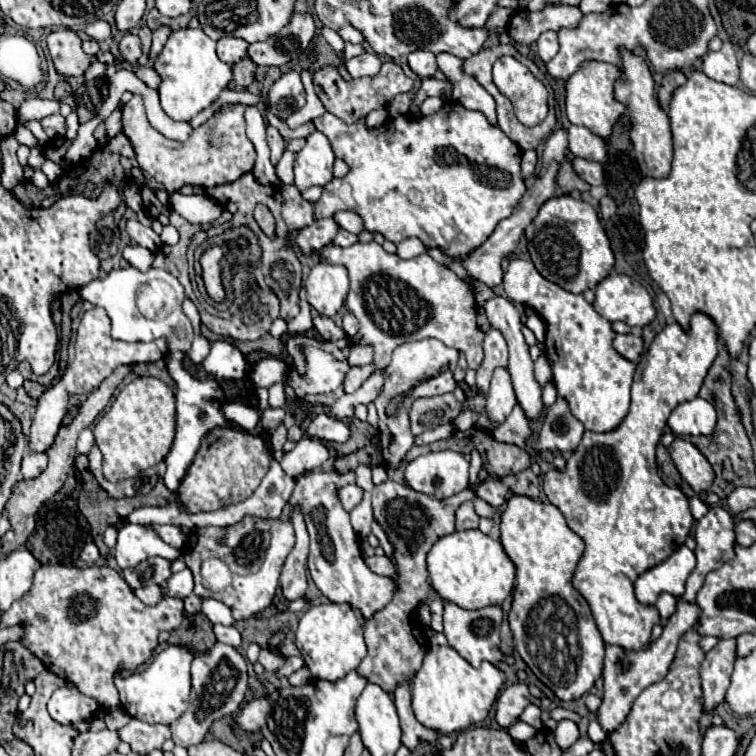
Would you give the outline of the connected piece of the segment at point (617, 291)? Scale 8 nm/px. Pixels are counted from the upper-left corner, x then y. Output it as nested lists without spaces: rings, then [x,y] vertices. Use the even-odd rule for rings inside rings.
[[[611,272],[597,284],[593,308],[609,322],[621,320],[641,328],[655,318],[649,292],[637,280],[617,272]]]

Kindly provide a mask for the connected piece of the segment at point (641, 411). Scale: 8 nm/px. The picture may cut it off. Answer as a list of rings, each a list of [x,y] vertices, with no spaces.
[[[695,312],[689,320],[689,328],[681,328],[677,322],[669,322],[651,342],[647,352],[641,356],[633,386],[631,386],[631,408],[623,422],[611,432],[591,432],[583,434],[579,446],[567,458],[567,466],[563,472],[549,470],[543,476],[543,492],[553,506],[557,506],[567,526],[577,532],[583,542],[585,550],[573,574],[573,586],[583,594],[589,602],[597,628],[607,644],[617,644],[627,650],[641,650],[645,642],[649,642],[651,628],[659,622],[659,612],[655,606],[643,606],[635,600],[633,582],[639,574],[661,564],[671,556],[671,552],[685,544],[695,518],[689,510],[689,500],[679,488],[669,488],[657,472],[655,462],[655,448],[667,426],[667,416],[671,410],[687,400],[693,400],[699,394],[699,388],[707,376],[709,366],[713,364],[719,352],[719,332],[715,322],[703,314]]]

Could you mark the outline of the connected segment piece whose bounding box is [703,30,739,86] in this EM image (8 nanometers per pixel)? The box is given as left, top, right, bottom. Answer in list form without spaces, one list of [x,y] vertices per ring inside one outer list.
[[[719,30],[719,36],[723,40],[721,50],[717,52],[707,52],[703,58],[703,72],[723,84],[739,84],[739,66],[737,66],[737,56],[735,56],[735,48],[729,42],[725,30]]]

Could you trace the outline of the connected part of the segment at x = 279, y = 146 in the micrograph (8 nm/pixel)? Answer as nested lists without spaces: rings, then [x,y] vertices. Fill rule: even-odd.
[[[267,126],[267,144],[269,144],[269,148],[271,148],[271,164],[275,166],[275,164],[281,160],[281,156],[283,156],[285,140],[283,140],[283,136],[279,134],[279,130],[273,128],[273,126]]]

